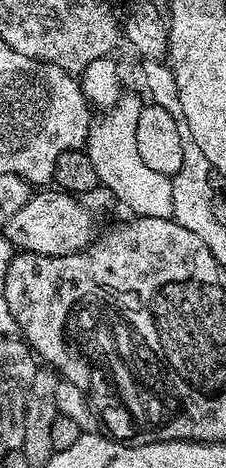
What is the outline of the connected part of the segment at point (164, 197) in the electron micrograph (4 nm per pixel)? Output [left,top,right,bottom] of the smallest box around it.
[86,93,174,219]

